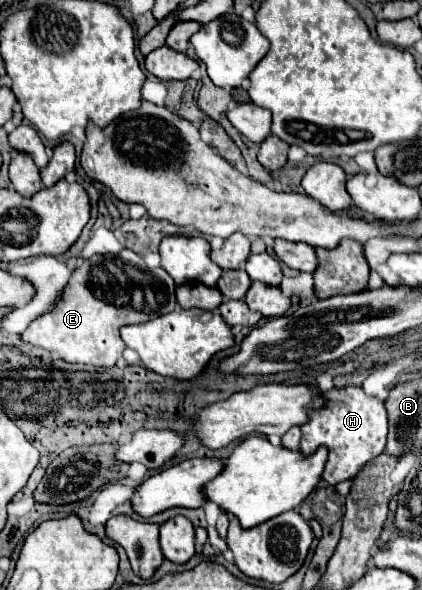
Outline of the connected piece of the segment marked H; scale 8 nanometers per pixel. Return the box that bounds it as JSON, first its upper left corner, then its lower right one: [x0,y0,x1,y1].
[300,387,388,485]

